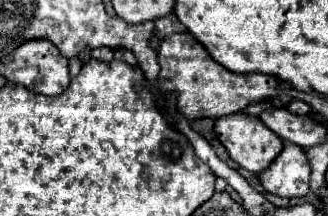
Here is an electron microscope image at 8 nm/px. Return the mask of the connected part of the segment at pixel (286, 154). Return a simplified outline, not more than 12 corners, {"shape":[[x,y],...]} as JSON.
{"shape":[[284,143],[258,179],[266,193],[288,199],[310,191],[302,147]]}

